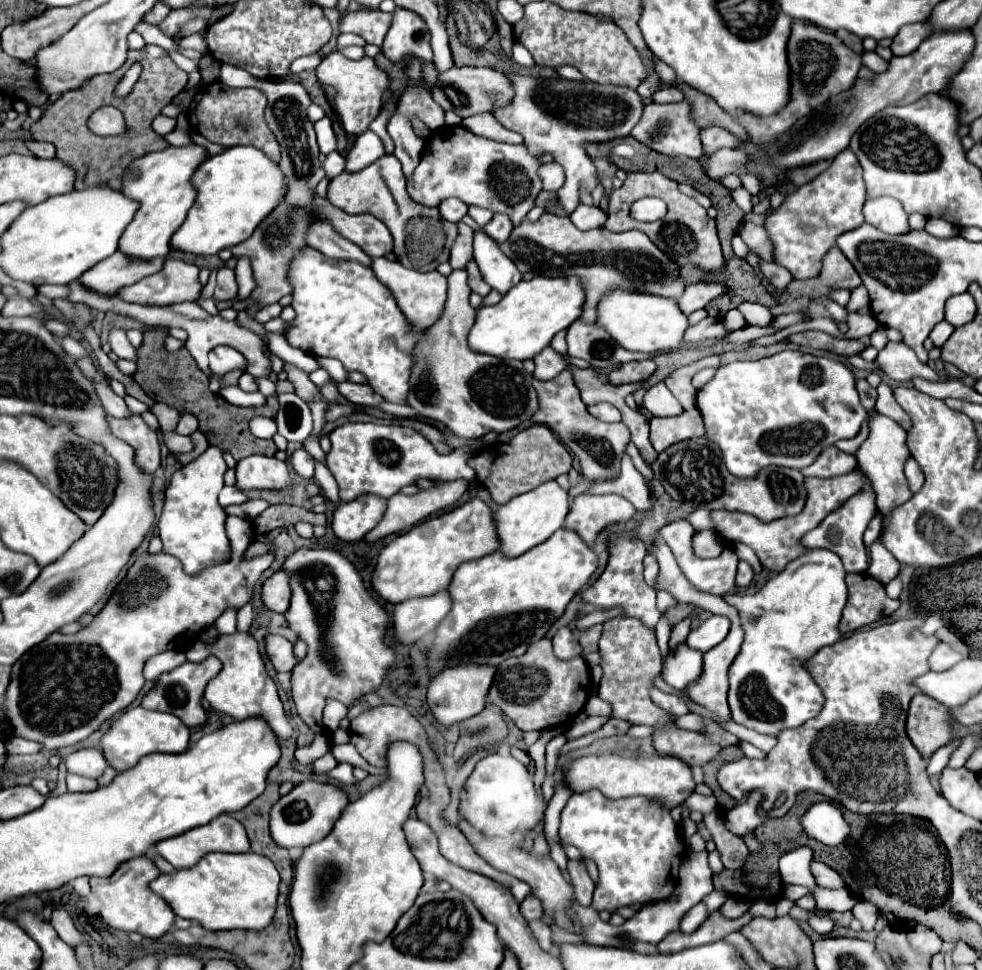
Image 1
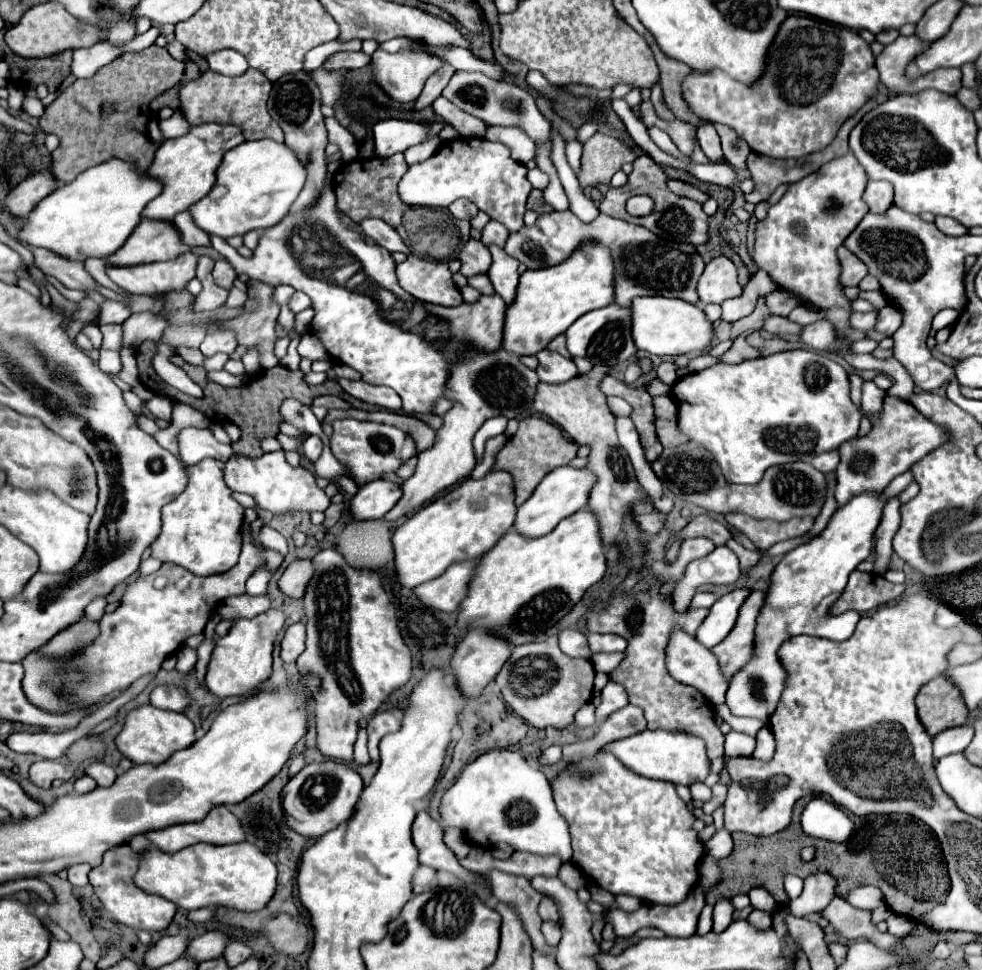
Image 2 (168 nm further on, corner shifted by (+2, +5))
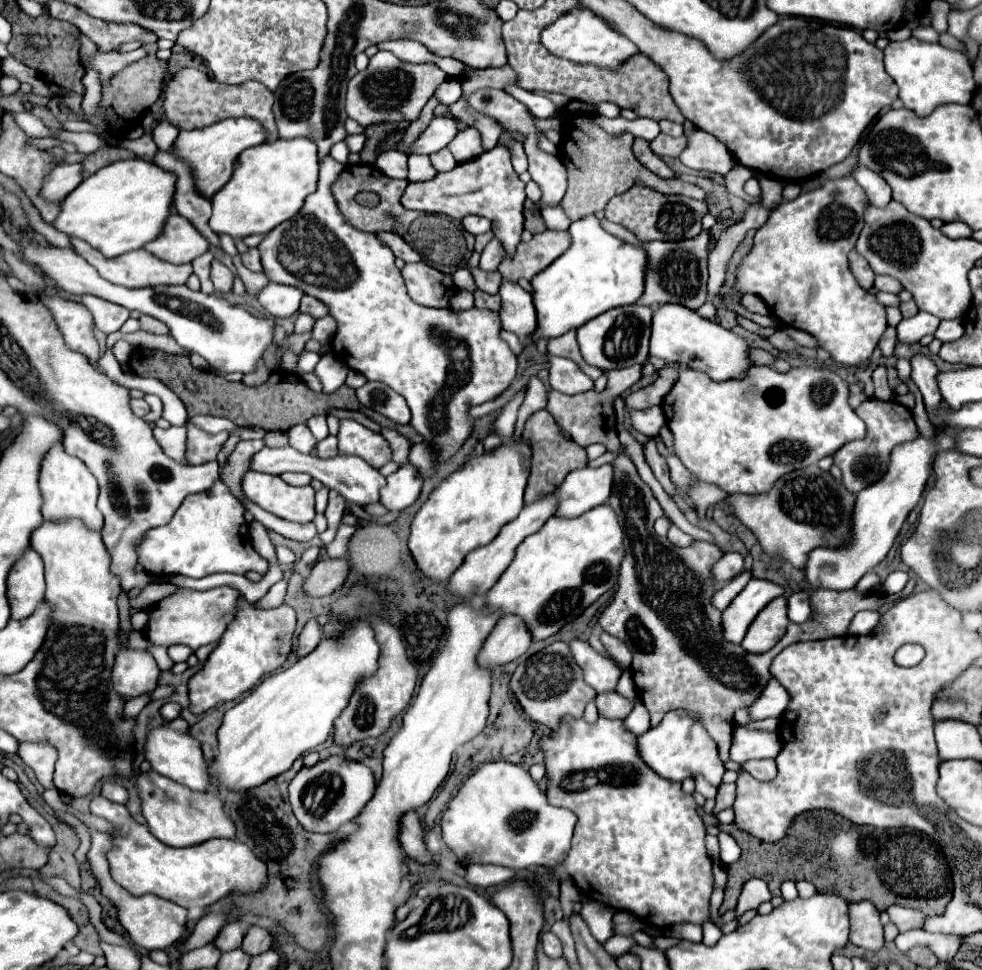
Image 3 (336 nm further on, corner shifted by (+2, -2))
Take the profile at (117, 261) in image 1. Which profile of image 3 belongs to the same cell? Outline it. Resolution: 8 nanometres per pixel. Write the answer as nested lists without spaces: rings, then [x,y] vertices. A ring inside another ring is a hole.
[[[174,213],[168,217],[162,235],[144,249],[168,263],[180,265],[192,263],[196,257],[204,255],[210,249],[210,243],[186,217]]]

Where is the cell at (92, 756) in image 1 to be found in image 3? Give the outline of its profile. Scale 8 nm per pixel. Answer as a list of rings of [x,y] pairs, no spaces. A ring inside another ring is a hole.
[[[106,781],[102,785],[102,795],[108,797],[108,801],[112,801],[112,803],[122,803],[122,805],[128,803],[128,791],[122,785],[112,783],[112,781]]]

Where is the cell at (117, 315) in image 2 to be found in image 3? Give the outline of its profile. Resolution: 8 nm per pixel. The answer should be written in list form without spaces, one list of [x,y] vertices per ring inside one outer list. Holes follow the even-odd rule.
[[[82,295],[82,303],[92,311],[94,321],[96,321],[96,329],[100,329],[104,333],[118,331],[124,325],[124,321],[130,317],[128,309],[124,309],[122,305],[104,301],[100,297]]]

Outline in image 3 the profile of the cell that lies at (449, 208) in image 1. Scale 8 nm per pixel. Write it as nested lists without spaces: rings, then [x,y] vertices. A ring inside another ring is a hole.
[[[468,215],[462,219],[462,225],[468,233],[472,235],[482,235],[486,231],[490,231],[490,221],[484,217],[476,217],[476,215]]]

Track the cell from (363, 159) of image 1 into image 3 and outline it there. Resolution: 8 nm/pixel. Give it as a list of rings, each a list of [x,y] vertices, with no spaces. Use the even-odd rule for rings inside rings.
[[[434,117],[432,123],[428,125],[428,129],[416,139],[416,143],[410,147],[412,153],[420,153],[420,155],[432,155],[444,147],[448,147],[448,143],[456,137],[456,133],[460,131],[460,123],[454,117]]]

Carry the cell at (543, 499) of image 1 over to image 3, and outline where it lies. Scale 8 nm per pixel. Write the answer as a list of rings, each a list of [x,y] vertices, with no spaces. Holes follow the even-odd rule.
[[[606,463],[602,467],[586,467],[586,469],[578,469],[568,473],[568,477],[564,479],[564,483],[556,489],[558,491],[558,513],[560,517],[578,517],[586,511],[590,511],[596,505],[602,505],[608,501],[610,493],[612,493],[612,463]]]

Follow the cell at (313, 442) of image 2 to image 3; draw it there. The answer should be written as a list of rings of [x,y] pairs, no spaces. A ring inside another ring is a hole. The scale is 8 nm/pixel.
[[[328,435],[324,441],[318,443],[318,455],[324,459],[324,457],[336,457],[338,455],[338,439]]]

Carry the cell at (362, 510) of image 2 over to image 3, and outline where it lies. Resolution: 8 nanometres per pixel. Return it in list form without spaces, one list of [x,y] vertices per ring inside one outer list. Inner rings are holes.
[[[410,463],[400,465],[396,473],[388,475],[388,485],[380,491],[380,503],[388,509],[388,511],[402,511],[406,507],[410,507],[422,489],[422,475],[416,471],[416,467],[412,467]]]

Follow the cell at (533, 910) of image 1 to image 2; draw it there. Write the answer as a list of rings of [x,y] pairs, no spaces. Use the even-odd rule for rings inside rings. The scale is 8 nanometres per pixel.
[[[546,896],[542,898],[542,902],[540,902],[540,906],[538,906],[538,914],[540,914],[542,920],[552,920],[552,922],[558,920],[556,904],[554,904],[550,898],[546,898]]]

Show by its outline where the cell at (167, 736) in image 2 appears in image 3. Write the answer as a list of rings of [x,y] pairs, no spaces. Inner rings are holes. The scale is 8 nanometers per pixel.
[[[178,717],[178,719],[170,721],[168,725],[152,731],[144,749],[146,749],[146,759],[152,763],[152,769],[158,771],[160,775],[170,777],[172,781],[176,781],[180,785],[186,785],[194,791],[208,791],[208,785],[210,785],[208,763],[204,759],[200,741],[196,741],[194,737],[188,735],[186,719]]]

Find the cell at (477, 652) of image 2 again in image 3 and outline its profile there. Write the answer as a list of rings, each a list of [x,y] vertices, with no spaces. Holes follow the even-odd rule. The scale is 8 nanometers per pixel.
[[[504,615],[490,637],[484,643],[480,653],[480,663],[486,667],[498,667],[522,657],[532,645],[532,635],[524,621],[516,615]]]

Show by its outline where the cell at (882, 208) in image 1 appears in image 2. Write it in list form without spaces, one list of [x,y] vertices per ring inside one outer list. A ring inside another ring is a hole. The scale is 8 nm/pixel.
[[[868,182],[864,190],[864,202],[872,214],[884,214],[892,206],[892,186],[888,182]]]

